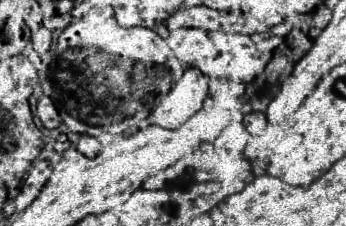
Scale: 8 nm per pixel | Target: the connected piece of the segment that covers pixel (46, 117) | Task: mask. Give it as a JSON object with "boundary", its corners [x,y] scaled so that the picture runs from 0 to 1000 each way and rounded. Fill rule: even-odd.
{"boundary":[[[121,429],[121,438],[110,447],[104,509],[110,509],[110,527],[121,535],[121,553],[127,553],[133,571],[162,571],[162,562],[173,553],[173,518],[168,518],[168,500],[162,500],[156,473],[150,473],[145,429]]]}

